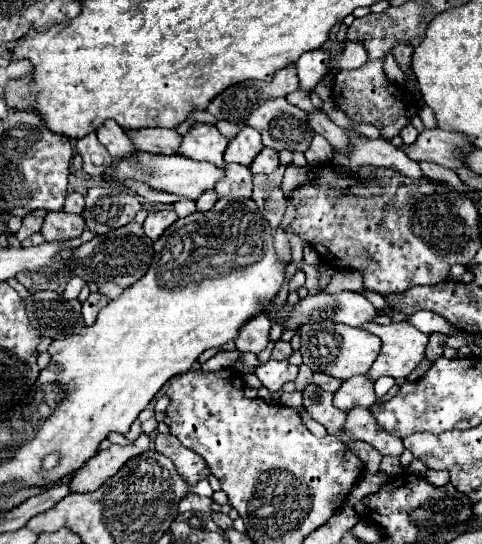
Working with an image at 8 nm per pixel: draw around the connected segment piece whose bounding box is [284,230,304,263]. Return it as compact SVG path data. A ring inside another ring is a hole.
M285 231L287 238L289 240L289 244L291 245L291 255L292 255L292 262L297 263L302 260L303 258L303 241L302 239L295 233Z

